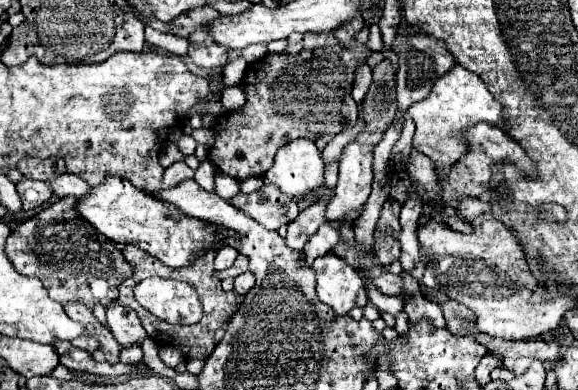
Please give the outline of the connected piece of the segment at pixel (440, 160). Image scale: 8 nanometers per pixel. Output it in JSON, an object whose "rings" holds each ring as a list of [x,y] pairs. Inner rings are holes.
{"rings":[[[454,65],[454,69],[450,69],[450,71],[446,71],[446,75],[438,77],[434,81],[434,87],[430,89],[430,95],[426,99],[422,99],[422,103],[414,103],[408,107],[408,115],[412,117],[412,121],[416,125],[414,149],[428,155],[434,161],[438,173],[446,173],[448,167],[452,163],[456,163],[456,159],[460,155],[466,153],[468,145],[460,137],[462,129],[476,125],[480,121],[504,129],[502,105],[490,95],[488,87],[482,83],[482,79],[478,75],[474,75],[472,71],[468,71],[460,65]]]}

